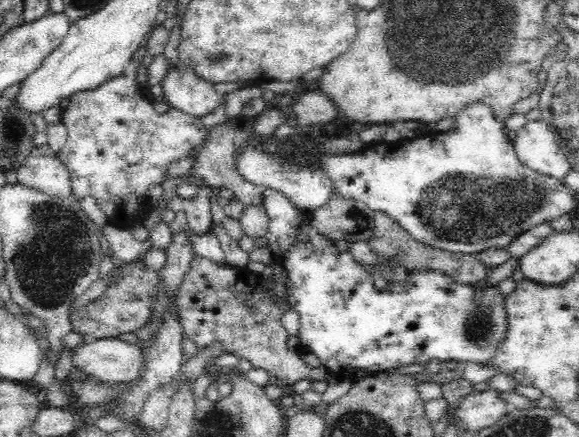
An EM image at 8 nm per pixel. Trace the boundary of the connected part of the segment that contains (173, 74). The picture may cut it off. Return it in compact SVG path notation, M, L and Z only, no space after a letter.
M180 61L177 69L169 67L160 85L170 108L193 117L201 118L214 112L222 102L221 95L214 91L210 82L185 69Z

